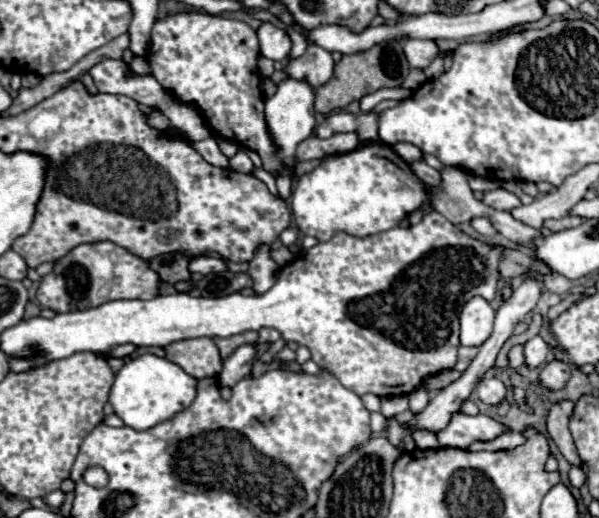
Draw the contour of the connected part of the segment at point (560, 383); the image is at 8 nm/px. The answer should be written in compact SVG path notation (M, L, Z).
M550 360L540 372L540 386L544 386L546 390L562 390L570 378L570 372L572 372L570 364Z

